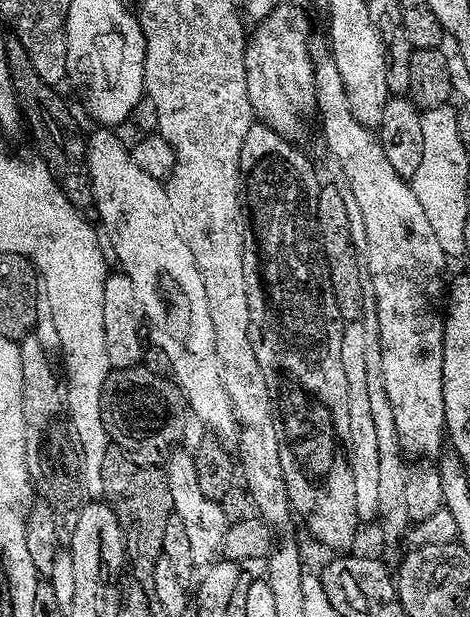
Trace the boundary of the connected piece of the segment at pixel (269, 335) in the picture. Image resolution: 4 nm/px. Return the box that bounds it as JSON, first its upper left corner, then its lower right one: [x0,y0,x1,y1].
[240,122,362,554]

